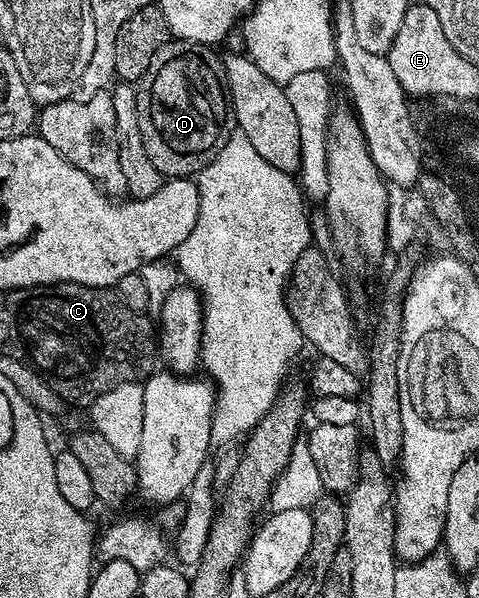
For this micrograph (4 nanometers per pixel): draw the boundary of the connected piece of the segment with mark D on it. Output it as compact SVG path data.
M170 40L165 43L151 60L145 75L137 86L137 123L143 136L143 148L151 156L151 164L159 168L166 179L189 178L201 173L201 169L227 144L233 135L235 119L233 102L229 98L229 86L225 83L225 63L222 55L212 46L202 46L200 42Z

